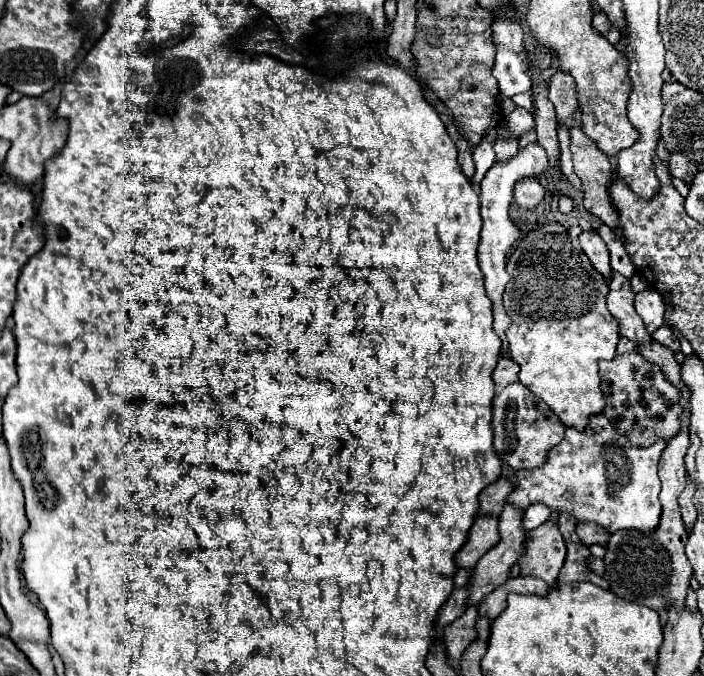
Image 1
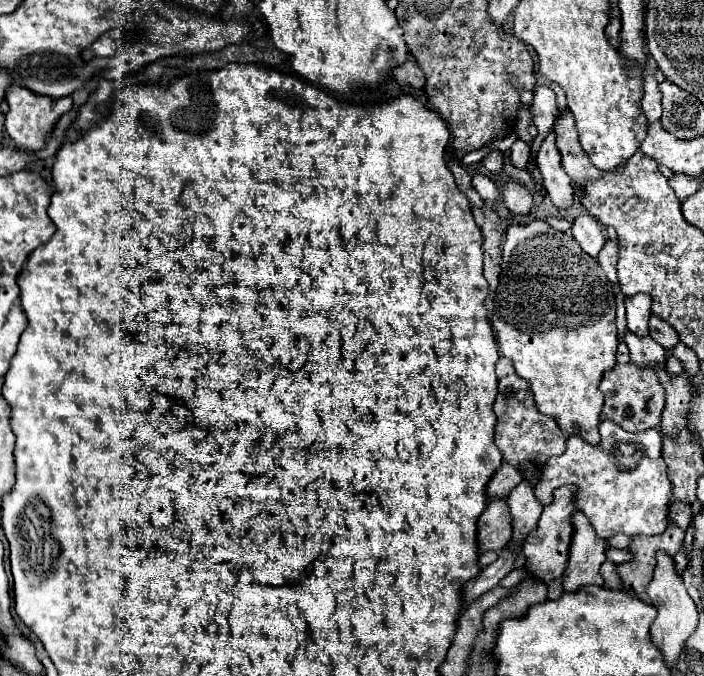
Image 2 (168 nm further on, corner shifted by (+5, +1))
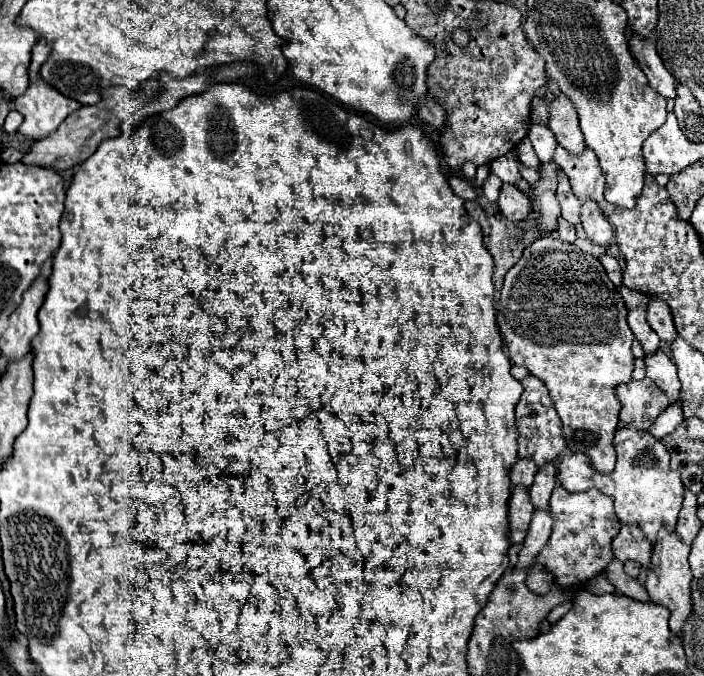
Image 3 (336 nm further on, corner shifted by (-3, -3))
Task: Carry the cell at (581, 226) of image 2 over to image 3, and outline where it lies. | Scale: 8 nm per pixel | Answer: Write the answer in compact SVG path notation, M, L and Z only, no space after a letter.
M585 200L581 206L581 224L583 230L587 232L587 238L595 244L601 246L609 246L611 238L613 238L613 228L607 222L607 218L603 216L601 208L593 202L593 200Z

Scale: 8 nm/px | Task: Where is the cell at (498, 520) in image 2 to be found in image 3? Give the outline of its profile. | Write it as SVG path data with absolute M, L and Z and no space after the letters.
M515 486L513 496L509 500L509 538L513 544L523 542L523 538L529 530L533 510L535 510L535 506L529 498L529 490Z

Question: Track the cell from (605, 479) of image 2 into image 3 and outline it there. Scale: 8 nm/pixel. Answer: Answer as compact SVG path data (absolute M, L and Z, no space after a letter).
M619 428L613 444L617 450L615 472L599 474L591 468L585 454L571 454L559 464L559 484L569 492L585 492L589 488L597 488L599 492L611 496L615 500L615 512L621 524L639 526L645 536L655 542L661 528L675 530L677 514L683 502L683 482L677 472L671 472L669 452L665 450L663 442L651 436L647 430Z

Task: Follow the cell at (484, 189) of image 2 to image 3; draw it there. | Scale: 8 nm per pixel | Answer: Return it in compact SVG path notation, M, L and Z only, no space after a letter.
M451 176L447 182L449 182L451 190L453 190L457 196L461 196L463 200L473 200L473 198L477 198L477 190L473 188L473 184L471 184L469 180L465 180L465 178L457 178L457 176Z

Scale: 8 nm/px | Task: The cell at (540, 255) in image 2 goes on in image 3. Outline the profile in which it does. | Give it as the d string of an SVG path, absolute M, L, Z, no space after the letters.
M551 236L539 238L523 250L519 262L505 274L501 304L497 310L497 326L505 340L511 362L529 368L529 372L547 386L563 424L567 448L573 454L589 456L591 468L597 472L613 472L613 436L619 424L619 400L615 388L633 378L631 374L635 356L631 352L631 344L635 338L627 326L627 308L621 300L621 294L607 278L601 262L589 254L583 254L569 242Z

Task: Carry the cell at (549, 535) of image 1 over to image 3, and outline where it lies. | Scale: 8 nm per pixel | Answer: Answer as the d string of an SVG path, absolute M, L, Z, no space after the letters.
M557 486L551 494L549 506L553 514L553 532L545 548L539 552L537 562L555 576L555 582L561 588L583 588L615 558L611 542L617 536L621 522L613 512L613 498L597 492L595 488L573 494Z

